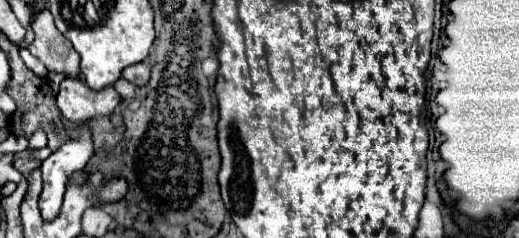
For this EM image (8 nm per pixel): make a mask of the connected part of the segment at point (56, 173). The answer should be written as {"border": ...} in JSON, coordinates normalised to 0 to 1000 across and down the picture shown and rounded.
{"border":[[[162,534],[146,584],[127,592],[108,643],[81,676],[81,811],[73,870],[85,929],[100,929],[116,895],[131,744],[146,718],[158,718],[177,643],[177,567],[170,534]]]}

